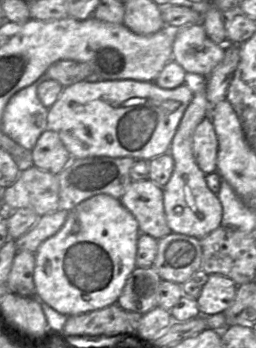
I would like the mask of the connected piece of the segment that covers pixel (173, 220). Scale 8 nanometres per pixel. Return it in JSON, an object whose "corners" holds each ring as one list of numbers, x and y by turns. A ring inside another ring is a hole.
{"corners":[[206,79,194,80,193,98,184,112,168,153,174,159,174,170,163,186,164,211,167,225,173,233,202,239,221,225,223,208,217,194,206,184,206,174,199,168,192,150,192,139,196,127,209,116,206,97]]}

